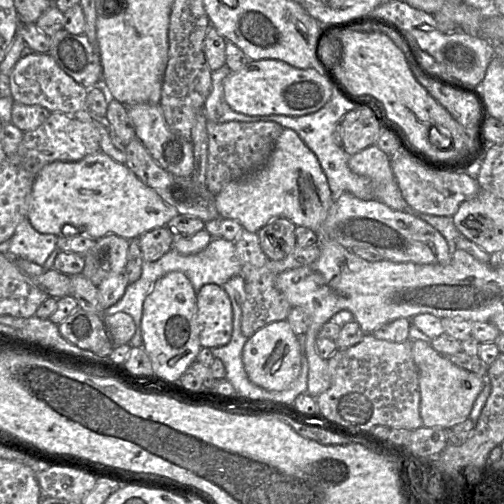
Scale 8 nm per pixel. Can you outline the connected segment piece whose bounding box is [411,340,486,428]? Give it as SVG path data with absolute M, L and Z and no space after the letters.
M422 340L412 341L411 354L419 372L420 417L423 426L445 428L466 419L486 383L486 377L453 364Z

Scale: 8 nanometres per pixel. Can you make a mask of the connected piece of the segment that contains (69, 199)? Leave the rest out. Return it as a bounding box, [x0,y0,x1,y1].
[26,150,178,240]

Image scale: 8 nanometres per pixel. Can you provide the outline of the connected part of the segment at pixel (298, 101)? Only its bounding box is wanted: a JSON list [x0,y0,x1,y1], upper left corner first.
[224,59,334,116]

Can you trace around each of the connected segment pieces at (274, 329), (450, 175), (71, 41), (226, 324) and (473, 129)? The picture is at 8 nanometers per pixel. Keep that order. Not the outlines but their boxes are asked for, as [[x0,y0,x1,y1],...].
[[242,321,301,391],[390,145,480,217],[48,28,102,90],[197,284,233,348],[403,51,483,136]]

